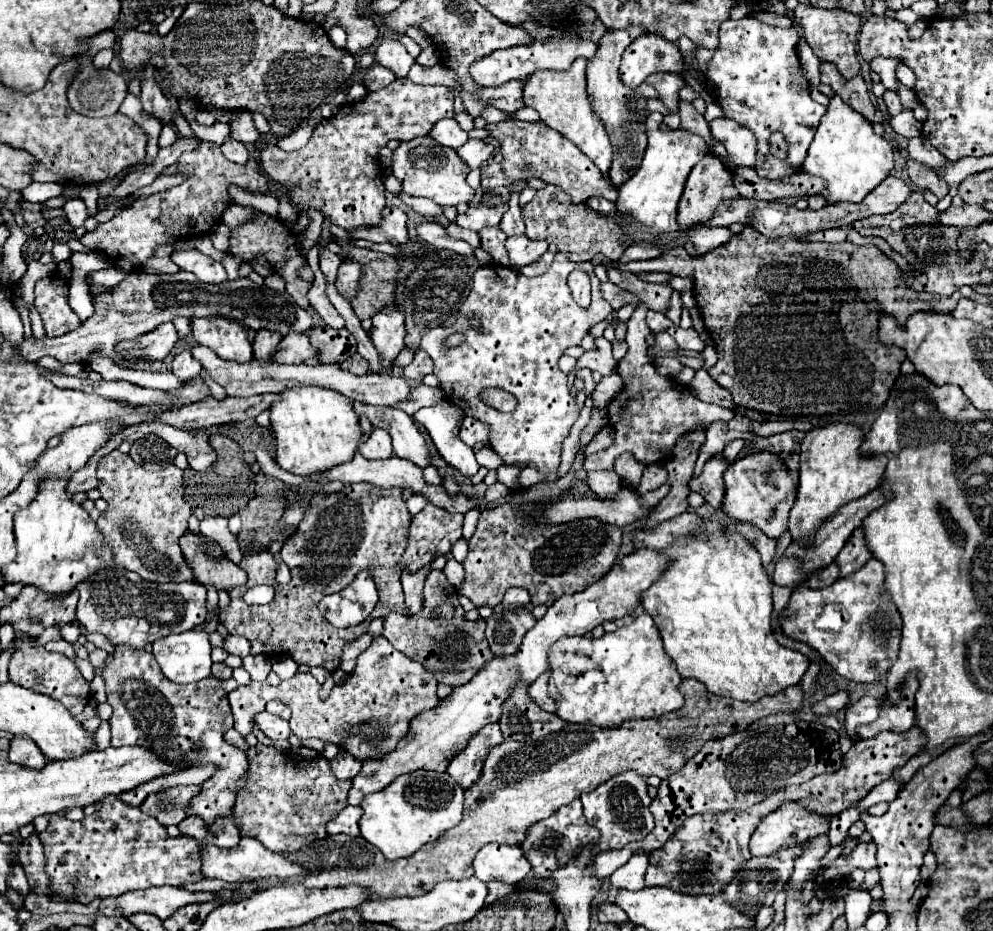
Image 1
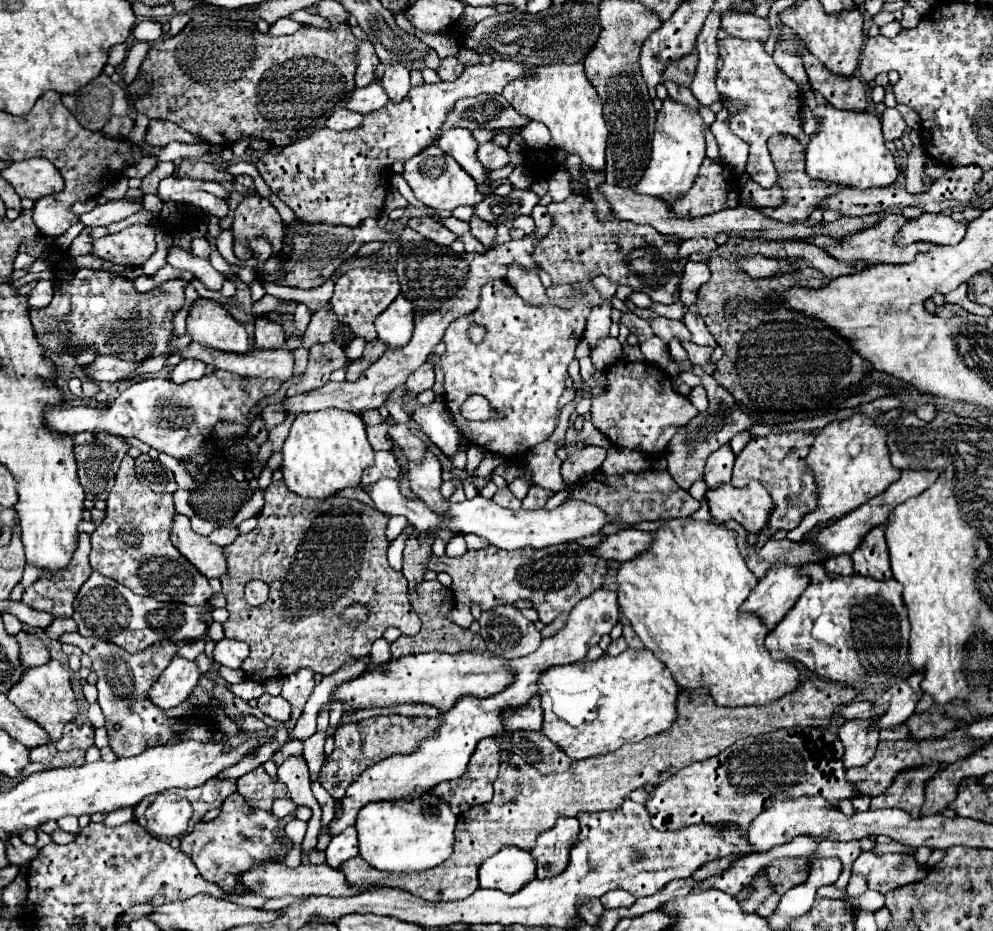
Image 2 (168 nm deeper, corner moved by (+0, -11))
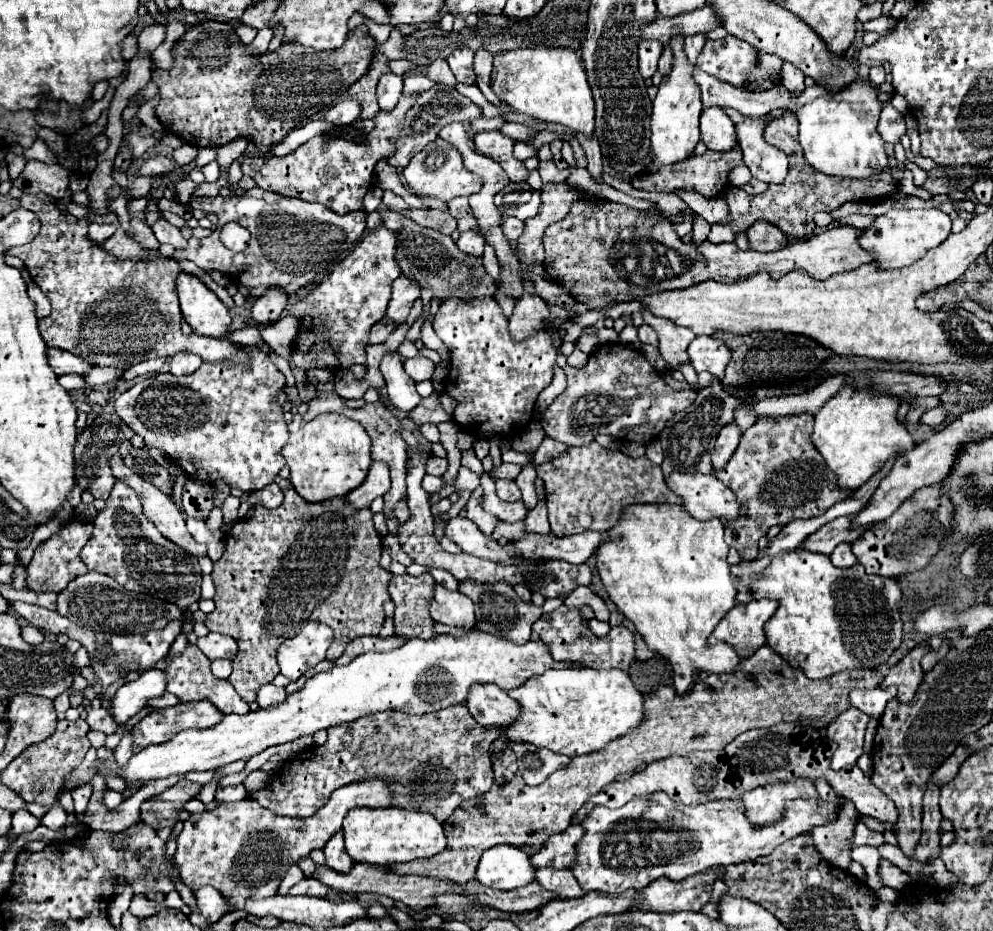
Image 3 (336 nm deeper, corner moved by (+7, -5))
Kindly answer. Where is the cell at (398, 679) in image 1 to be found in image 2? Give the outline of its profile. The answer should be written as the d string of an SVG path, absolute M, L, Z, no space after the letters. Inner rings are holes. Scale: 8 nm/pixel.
M309 668L299 669L283 679L281 697L287 699L295 709L303 709L315 685L314 671Z

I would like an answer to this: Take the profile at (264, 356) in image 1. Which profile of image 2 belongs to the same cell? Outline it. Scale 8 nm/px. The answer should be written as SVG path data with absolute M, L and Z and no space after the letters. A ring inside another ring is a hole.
M265 317L255 321L255 345L263 349L279 349L285 343L285 331L279 323Z

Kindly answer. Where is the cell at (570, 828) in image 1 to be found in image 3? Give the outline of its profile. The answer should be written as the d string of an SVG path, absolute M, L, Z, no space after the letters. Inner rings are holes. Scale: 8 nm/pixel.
M572 823L564 833L556 833L552 837L548 837L548 841L542 845L540 851L536 851L530 857L530 863L536 869L542 867L554 867L554 869L566 869L568 865L572 865L574 861L574 847L580 841L584 829L582 825Z

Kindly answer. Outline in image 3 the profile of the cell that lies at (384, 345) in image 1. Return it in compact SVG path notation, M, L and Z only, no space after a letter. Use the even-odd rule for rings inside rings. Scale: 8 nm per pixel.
M398 277L392 283L392 297L388 303L386 317L394 321L394 325L402 325L408 319L412 303L420 297L418 285L408 277Z

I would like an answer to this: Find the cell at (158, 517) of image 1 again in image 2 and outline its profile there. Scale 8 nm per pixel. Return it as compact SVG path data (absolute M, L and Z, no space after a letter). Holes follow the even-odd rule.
M125 457L121 461L119 473L115 477L115 485L111 489L111 495L107 499L107 511L103 523L91 533L91 567L93 571L99 571L105 577L115 579L117 583L129 587L137 595L147 595L155 597L157 601L177 601L177 603L187 603L187 605L205 605L209 597L213 595L209 581L191 565L173 545L169 539L171 523L175 517L173 509L173 495L171 493L155 493L147 487L143 487L137 477L135 477L135 459Z

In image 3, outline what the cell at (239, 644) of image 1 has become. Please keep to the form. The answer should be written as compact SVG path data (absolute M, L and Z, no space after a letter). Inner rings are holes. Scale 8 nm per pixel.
M208 633L206 637L200 637L198 647L200 647L200 651L204 651L204 655L210 661L234 659L234 655L236 655L236 641L228 635L220 635L220 633Z

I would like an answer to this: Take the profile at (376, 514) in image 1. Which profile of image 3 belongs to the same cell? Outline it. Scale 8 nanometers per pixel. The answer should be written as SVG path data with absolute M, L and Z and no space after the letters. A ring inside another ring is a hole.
M276 477L274 483L278 483L278 487L282 489L284 493L284 503L276 509L266 509L262 505L256 505L254 509L254 515L250 519L240 519L236 521L228 533L226 533L226 547L224 547L224 553L218 561L214 561L214 569L212 569L212 581L214 581L214 587L216 587L216 595L214 595L214 603L216 603L216 609L206 617L206 627L210 631L216 631L216 633L224 633L224 635L230 635L238 641L238 653L234 657L234 671L232 675L228 677L228 681L232 683L232 687L236 689L236 693L246 701L246 703L254 703L256 701L256 693L260 689L260 685L264 683L270 683L278 673L278 661L276 661L276 651L280 647L280 643L288 637L288 631L300 631L306 623L310 621L318 621L318 623L324 623L328 625L332 631L334 631L334 641L332 645L328 647L328 653L326 653L326 659L328 661L336 661L342 653L344 653L344 647L348 641L356 639L356 637L364 637L364 635L378 635L378 631L382 629L384 625L384 603L390 601L390 593L388 593L388 581L392 579L392 573L382 569L380 567L380 553L382 553L382 539L380 535L376 533L374 529L374 523L372 523L372 511L370 509L354 509L346 497L332 497L332 499L326 499L322 503L308 503L304 501L296 489L292 487L292 483L288 479L282 479L282 477Z

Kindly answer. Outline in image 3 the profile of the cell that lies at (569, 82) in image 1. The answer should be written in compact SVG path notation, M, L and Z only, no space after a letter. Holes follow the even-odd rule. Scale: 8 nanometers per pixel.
M538 47L496 53L490 85L504 103L520 113L560 123L574 133L584 133L586 137L592 137L594 133L594 99L582 59L574 49Z

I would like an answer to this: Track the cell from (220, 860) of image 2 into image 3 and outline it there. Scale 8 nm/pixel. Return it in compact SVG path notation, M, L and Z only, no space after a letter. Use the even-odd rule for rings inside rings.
M364 779L346 787L340 787L332 793L332 797L328 799L328 803L324 807L320 807L312 817L308 819L292 819L292 817L280 817L276 813L272 813L270 809L264 809L258 801L252 801L252 797L246 797L242 801L234 801L234 803L220 803L216 809L212 811L204 811L204 813L192 813L190 819L184 821L184 829L178 835L178 849L174 853L174 861L180 865L180 875L182 881L192 889L200 889L204 885L212 885L214 889L218 889L224 897L232 899L236 909L244 907L244 901L254 897L254 899L264 899L268 895L276 895L278 885L288 869L288 865L296 863L300 857L308 857L308 853L312 849L322 849L326 845L326 841L340 831L342 821L346 817L346 813L352 807L388 807L394 799L394 793L388 785L388 781L384 779Z

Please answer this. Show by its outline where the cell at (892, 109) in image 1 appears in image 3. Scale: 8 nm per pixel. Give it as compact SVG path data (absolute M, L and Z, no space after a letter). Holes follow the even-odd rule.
M890 103L884 105L882 113L880 113L880 121L878 121L878 133L884 141L888 143L896 143L900 141L900 137L906 133L906 123L904 123L904 115L900 111L896 111Z

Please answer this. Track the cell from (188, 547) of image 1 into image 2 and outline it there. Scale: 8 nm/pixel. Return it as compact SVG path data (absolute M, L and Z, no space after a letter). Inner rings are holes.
M175 515L171 527L171 541L173 545L207 577L221 577L225 567L225 555L219 545L213 545L207 537L197 535L189 519L183 515Z

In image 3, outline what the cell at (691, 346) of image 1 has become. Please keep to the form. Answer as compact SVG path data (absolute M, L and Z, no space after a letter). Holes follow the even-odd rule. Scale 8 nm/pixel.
M698 335L688 347L688 355L690 363L698 373L708 371L720 379L724 377L724 369L730 361L728 347L722 341L708 335Z

